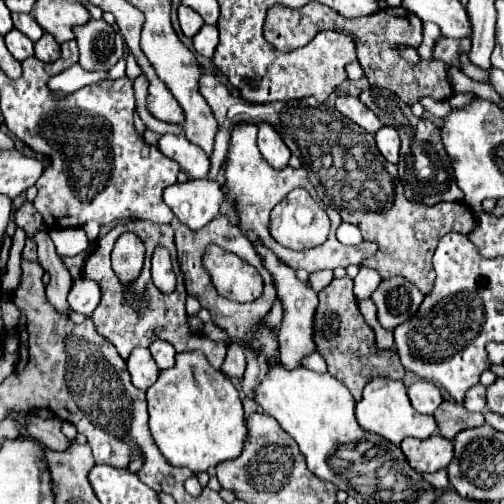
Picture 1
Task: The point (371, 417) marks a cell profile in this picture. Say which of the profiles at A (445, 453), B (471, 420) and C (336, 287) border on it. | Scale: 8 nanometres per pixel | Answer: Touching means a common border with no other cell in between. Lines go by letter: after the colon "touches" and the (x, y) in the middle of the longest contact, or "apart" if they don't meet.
A: touches (417, 437)
B: touches (436, 423)
C: touches (377, 377)

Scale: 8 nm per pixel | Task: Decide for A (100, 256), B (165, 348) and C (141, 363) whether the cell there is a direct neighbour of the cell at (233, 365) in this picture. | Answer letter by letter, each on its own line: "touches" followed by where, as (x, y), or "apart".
A: touches (225, 357)
B: apart
C: touches (225, 375)

